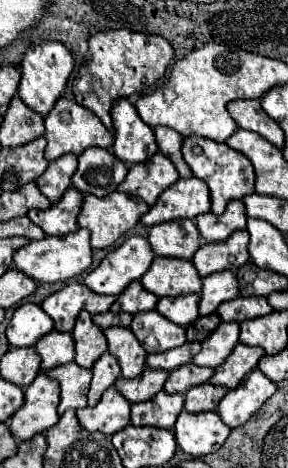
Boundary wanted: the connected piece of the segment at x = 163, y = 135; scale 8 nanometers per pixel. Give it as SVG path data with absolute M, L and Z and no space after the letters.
M155 126L153 128L155 132L155 138L157 138L157 146L159 150L175 164L177 172L181 178L191 178L191 168L187 166L187 162L183 160L181 156L181 142L183 142L183 136L179 136L175 130L167 128L167 126Z

